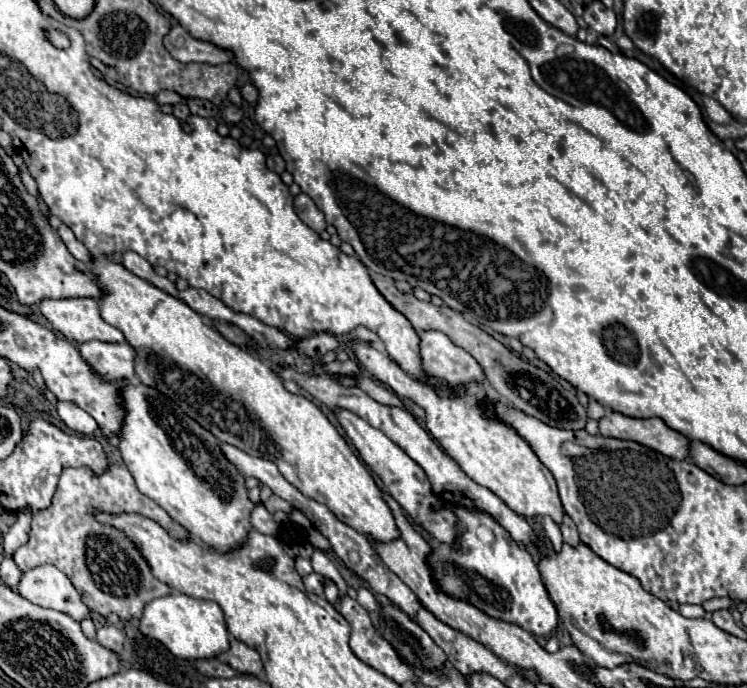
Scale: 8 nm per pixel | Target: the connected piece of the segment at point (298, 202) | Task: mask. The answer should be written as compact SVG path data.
M298 194L294 198L294 208L296 208L296 214L300 216L300 220L310 226L312 230L316 232L324 232L326 230L326 220L324 220L324 214L316 208L316 204L312 202L310 196L306 194Z

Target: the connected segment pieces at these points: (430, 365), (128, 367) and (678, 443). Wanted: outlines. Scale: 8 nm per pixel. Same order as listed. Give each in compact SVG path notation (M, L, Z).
M420 332L420 358L426 378L436 378L446 384L484 382L484 372L478 362L442 332Z
M84 342L80 344L80 356L92 372L100 374L104 382L132 380L134 374L134 348L128 342L108 344L108 342Z
M610 412L598 420L602 436L640 442L660 454L676 460L688 458L688 438L666 426L662 418L632 418L620 412Z

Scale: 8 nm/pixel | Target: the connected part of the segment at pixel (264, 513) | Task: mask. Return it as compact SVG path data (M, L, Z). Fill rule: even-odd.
M256 504L250 516L252 528L262 532L262 534L270 534L270 536L278 536L280 534L280 526L274 522L272 514L264 508L264 504Z

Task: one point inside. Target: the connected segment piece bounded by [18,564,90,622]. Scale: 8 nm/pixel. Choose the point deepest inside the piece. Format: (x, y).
(46, 586)

